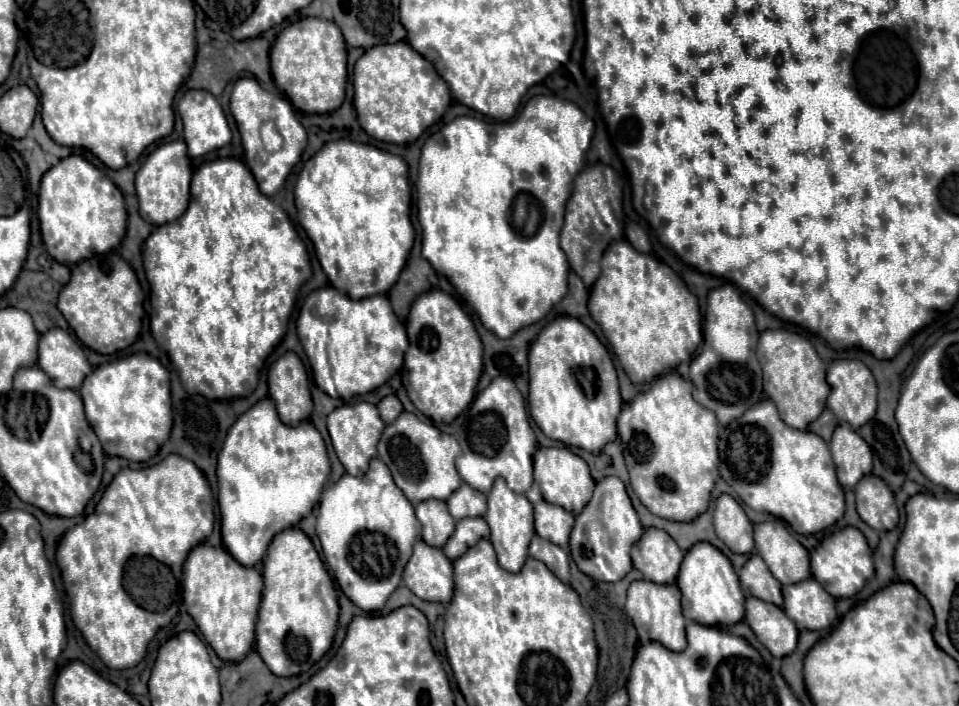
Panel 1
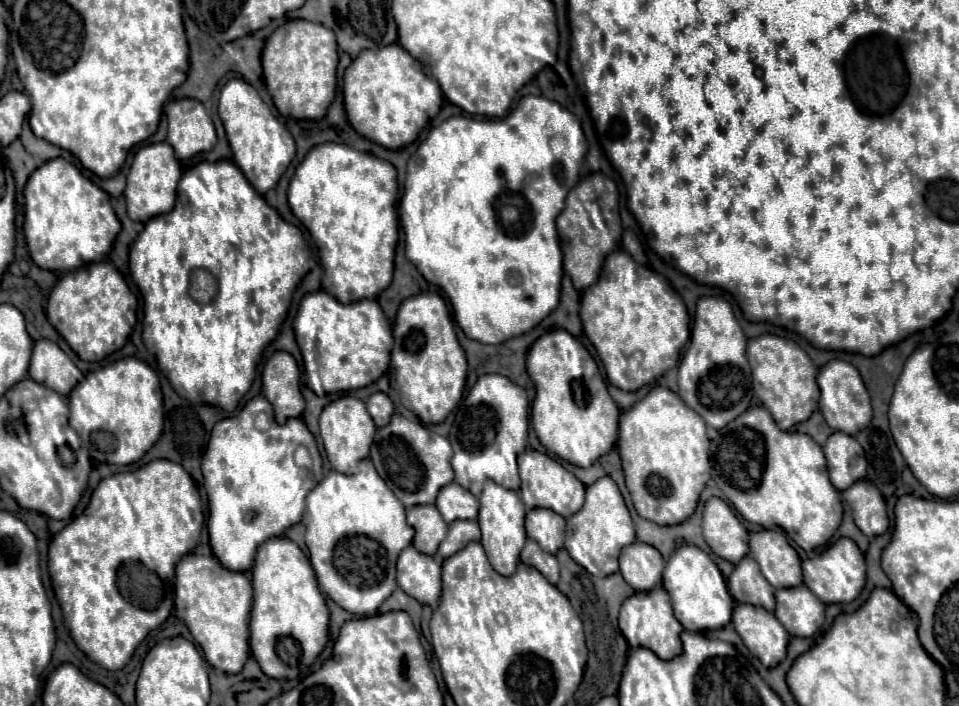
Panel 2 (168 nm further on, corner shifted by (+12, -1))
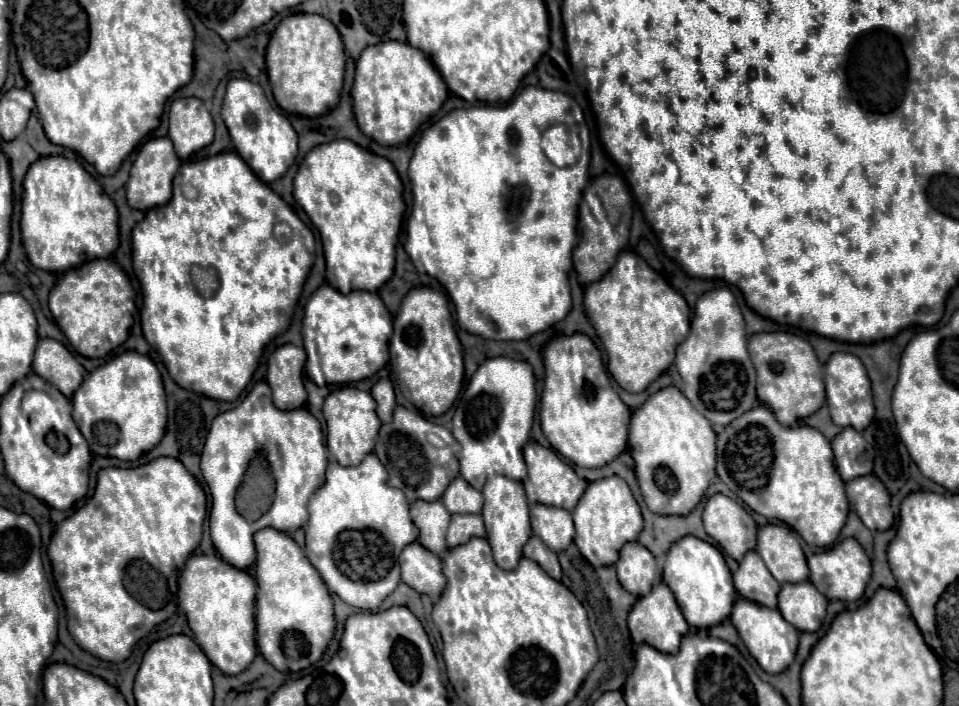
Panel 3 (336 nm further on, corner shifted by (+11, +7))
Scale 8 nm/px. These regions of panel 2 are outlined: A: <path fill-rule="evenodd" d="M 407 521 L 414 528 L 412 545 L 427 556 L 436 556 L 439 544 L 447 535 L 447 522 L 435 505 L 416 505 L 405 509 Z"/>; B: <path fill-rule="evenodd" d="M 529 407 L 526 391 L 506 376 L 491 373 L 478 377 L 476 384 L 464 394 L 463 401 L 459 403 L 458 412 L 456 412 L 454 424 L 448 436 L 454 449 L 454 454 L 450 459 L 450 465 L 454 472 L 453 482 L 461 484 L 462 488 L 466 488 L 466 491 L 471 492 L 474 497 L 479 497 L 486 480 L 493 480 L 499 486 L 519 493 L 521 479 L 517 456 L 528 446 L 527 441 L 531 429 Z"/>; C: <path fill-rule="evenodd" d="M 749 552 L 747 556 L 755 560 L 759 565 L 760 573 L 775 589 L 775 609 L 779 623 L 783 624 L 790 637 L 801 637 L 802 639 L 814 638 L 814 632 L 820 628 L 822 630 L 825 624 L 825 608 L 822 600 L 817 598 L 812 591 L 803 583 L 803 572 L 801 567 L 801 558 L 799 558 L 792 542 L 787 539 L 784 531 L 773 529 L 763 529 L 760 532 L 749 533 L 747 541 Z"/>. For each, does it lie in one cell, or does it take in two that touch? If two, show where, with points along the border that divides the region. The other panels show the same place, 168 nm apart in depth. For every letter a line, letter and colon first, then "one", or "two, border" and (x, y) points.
A: one
B: one
C: two, border (803, 583), (792, 587), (775, 589)

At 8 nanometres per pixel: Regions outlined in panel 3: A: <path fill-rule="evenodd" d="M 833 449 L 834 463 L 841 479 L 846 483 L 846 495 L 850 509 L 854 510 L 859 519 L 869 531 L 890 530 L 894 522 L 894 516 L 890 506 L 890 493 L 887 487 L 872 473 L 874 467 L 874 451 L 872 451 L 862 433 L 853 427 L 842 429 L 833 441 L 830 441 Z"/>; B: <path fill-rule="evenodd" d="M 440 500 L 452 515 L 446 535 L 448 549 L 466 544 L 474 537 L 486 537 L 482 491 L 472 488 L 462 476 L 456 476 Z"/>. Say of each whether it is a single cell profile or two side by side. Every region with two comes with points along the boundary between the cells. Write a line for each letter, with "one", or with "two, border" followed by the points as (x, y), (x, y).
A: two, border (872, 473), (866, 473), (845, 482)
B: two, border (481, 513), (458, 512), (452, 515)

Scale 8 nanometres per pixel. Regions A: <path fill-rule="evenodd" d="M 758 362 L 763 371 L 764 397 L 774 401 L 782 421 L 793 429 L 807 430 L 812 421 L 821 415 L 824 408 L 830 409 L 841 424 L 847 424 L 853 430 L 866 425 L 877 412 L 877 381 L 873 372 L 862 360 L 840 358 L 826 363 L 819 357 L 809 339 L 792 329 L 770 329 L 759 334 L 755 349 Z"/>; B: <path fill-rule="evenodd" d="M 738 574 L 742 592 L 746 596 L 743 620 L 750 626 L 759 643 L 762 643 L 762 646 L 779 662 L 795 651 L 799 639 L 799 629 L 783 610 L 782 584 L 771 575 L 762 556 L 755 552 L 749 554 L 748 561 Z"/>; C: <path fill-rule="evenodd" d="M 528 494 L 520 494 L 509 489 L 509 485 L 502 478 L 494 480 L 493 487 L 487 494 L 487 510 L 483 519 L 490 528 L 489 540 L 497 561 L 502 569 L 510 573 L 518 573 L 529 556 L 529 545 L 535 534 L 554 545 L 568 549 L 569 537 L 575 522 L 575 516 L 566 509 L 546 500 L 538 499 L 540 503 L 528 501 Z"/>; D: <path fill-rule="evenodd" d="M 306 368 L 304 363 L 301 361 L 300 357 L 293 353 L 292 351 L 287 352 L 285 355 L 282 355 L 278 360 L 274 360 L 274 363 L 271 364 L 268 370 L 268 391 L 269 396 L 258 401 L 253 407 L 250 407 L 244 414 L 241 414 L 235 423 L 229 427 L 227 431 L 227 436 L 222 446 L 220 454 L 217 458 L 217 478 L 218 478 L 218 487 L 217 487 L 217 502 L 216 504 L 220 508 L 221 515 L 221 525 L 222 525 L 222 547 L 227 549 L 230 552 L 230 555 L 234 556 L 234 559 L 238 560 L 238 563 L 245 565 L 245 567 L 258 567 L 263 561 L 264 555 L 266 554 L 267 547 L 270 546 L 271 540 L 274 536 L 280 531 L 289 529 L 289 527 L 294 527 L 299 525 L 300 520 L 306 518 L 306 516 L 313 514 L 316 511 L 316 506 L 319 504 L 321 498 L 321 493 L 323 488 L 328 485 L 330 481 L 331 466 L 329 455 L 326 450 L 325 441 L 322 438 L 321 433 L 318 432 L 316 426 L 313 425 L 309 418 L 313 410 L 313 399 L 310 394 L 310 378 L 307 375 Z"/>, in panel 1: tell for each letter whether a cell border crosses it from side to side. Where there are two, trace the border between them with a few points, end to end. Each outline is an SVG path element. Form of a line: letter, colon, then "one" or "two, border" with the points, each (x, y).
A: two, border (828, 363), (825, 376), (825, 381), (829, 386), (829, 392), (825, 401), (827, 407)
B: two, border (746, 597), (751, 595), (761, 600), (772, 602), (782, 608)
C: two, border (533, 503), (532, 516), (535, 533)
D: two, border (269, 395), (274, 403), (278, 417), (287, 425), (294, 426), (302, 420), (308, 420)

